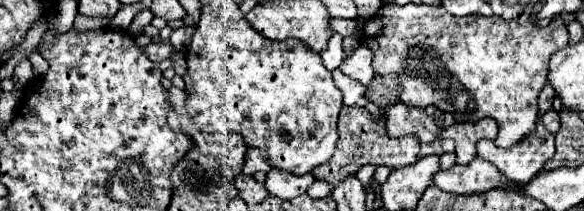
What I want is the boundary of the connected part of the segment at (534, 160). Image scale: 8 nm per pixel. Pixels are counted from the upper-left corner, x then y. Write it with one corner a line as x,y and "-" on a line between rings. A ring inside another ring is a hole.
539,122
537,130
511,150
501,150
491,140
481,140
477,144
477,154
493,162
503,172
503,176
525,184
541,172
549,158
553,158
555,136

